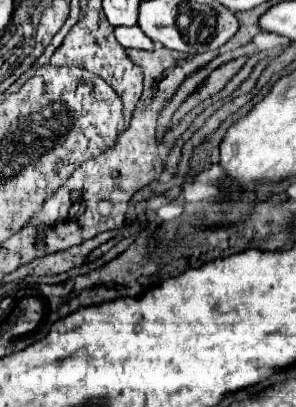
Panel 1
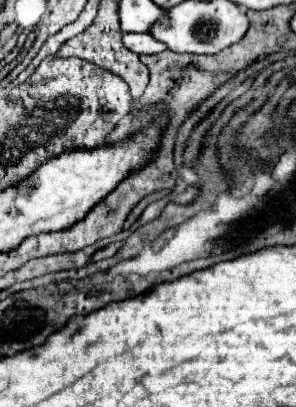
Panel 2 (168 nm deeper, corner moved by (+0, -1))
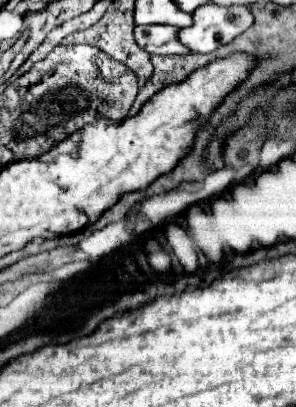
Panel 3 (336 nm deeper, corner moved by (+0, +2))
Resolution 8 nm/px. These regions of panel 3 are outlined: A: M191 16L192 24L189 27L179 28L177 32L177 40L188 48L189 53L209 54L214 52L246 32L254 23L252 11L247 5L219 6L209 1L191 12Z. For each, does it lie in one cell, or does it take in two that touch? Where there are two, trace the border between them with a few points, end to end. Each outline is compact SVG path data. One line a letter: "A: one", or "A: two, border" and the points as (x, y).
A: one

